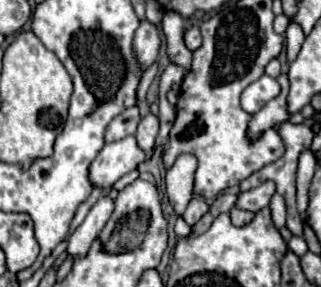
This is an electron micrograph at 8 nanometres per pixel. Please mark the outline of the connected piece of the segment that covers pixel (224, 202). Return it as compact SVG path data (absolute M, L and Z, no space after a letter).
M222 193L212 205L210 205L210 213L214 217L218 217L220 213L228 213L236 203L236 195L230 195L230 193Z

